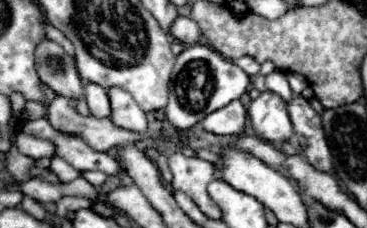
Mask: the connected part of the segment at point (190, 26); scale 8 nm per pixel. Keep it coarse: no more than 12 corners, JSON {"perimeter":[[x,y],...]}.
{"perimeter":[[179,16],[171,26],[173,38],[185,48],[201,38],[201,28],[191,18]]}

